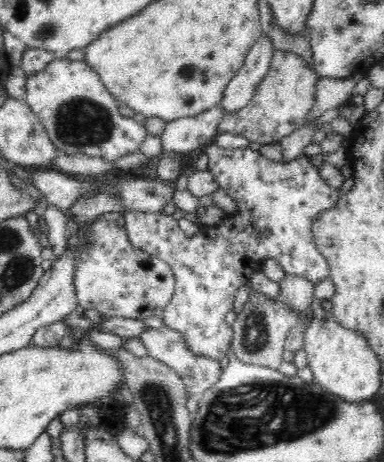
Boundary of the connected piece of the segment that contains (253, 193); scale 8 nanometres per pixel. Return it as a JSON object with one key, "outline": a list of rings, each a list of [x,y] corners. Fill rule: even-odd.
{"outline":[[[210,143],[203,147],[203,151],[208,156],[207,170],[216,178],[219,187],[238,205],[234,214],[228,214],[227,218],[216,225],[205,225],[194,236],[186,236],[172,215],[161,213],[127,210],[123,213],[123,227],[132,247],[155,254],[167,262],[174,273],[174,294],[160,315],[165,326],[179,332],[187,344],[187,350],[195,356],[209,356],[220,360],[231,354],[233,327],[226,322],[226,315],[234,308],[236,292],[240,286],[249,282],[249,278],[256,271],[261,270],[264,259],[274,259],[288,275],[304,277],[314,284],[329,276],[327,260],[318,251],[311,224],[324,210],[336,206],[340,200],[340,192],[322,181],[319,170],[304,153],[290,162],[278,162],[248,147],[225,149]]]}

